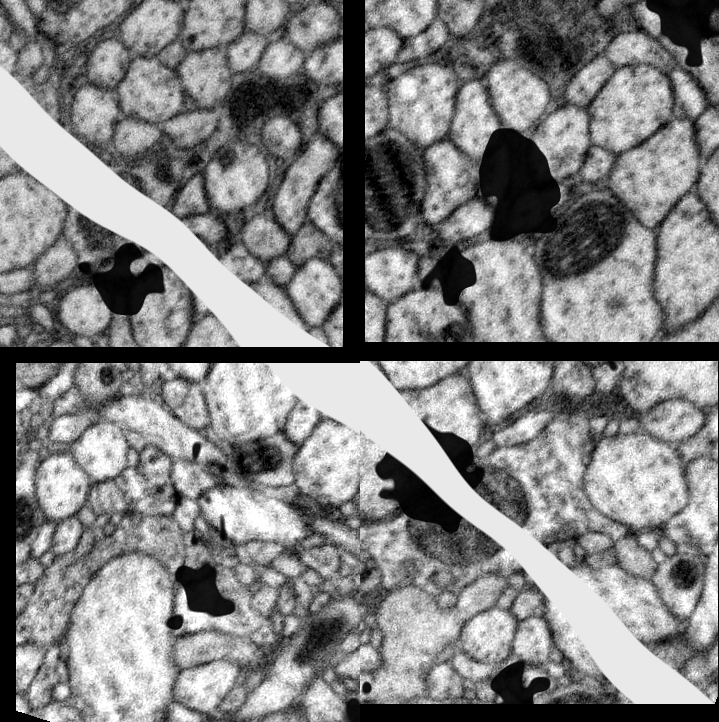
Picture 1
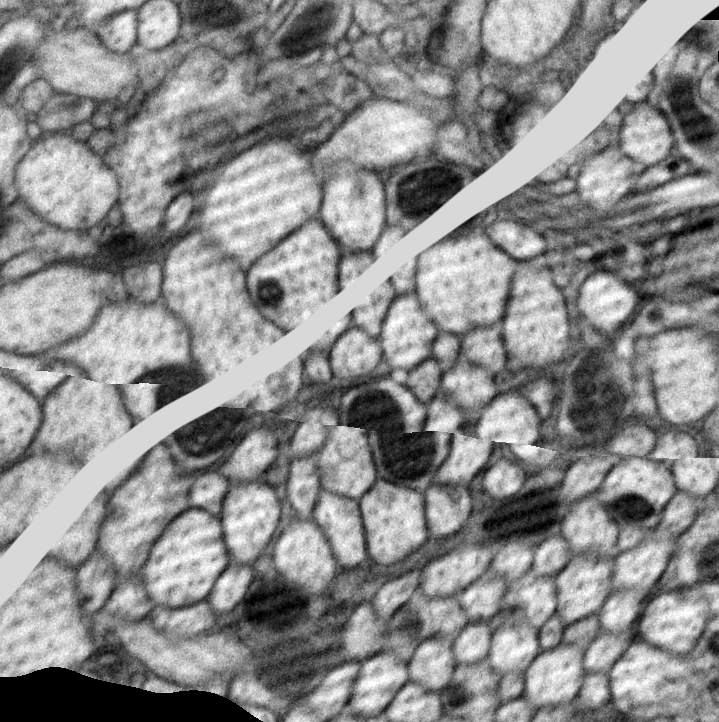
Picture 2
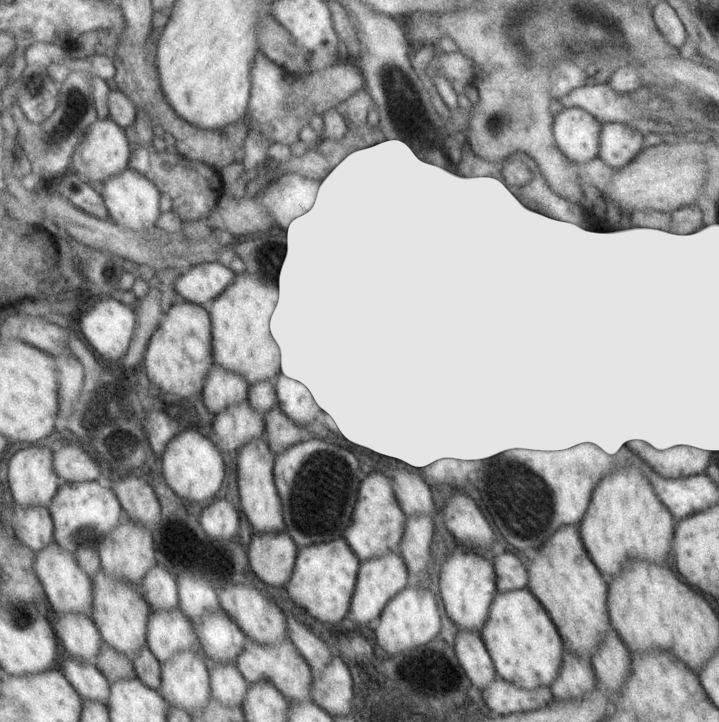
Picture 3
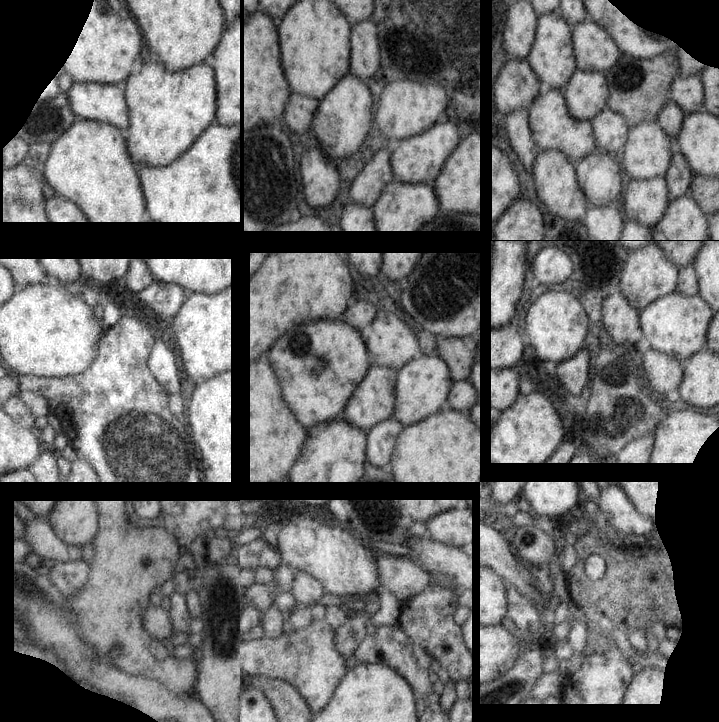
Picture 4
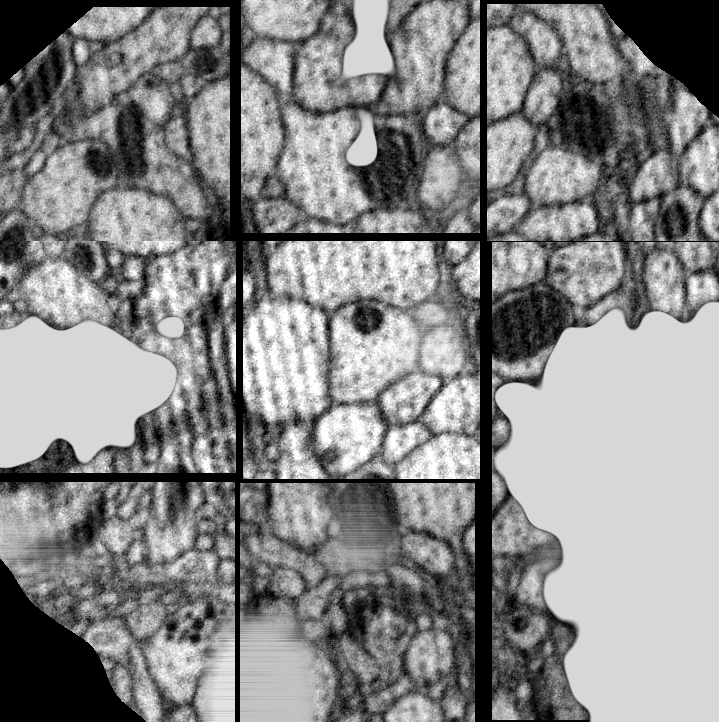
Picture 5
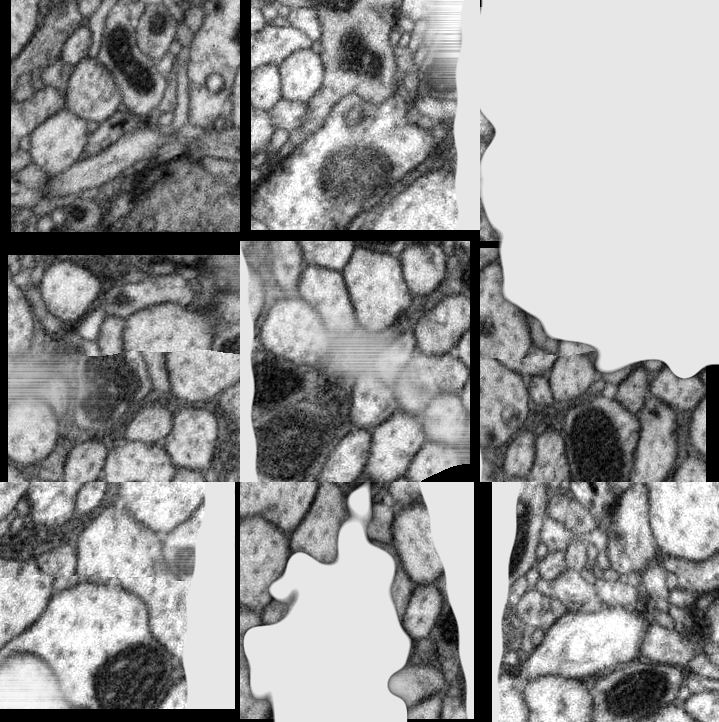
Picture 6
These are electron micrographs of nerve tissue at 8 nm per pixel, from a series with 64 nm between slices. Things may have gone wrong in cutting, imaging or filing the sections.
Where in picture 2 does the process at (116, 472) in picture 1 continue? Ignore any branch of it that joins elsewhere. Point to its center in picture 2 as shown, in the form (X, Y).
(605, 179)

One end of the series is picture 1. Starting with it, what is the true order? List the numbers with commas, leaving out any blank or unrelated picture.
1, 4, 3, 6, 2, 5

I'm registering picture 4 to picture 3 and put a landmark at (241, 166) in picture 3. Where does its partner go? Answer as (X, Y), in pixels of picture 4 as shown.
(377, 618)

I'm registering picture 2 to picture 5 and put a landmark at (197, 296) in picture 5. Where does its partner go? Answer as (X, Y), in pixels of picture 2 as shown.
(163, 175)

